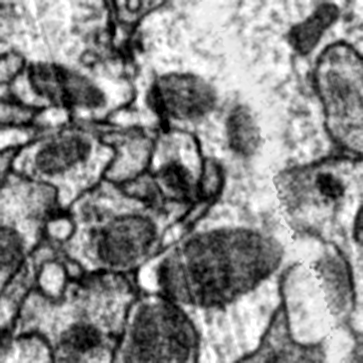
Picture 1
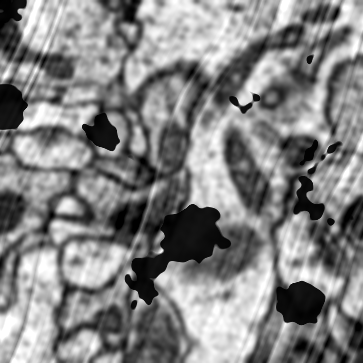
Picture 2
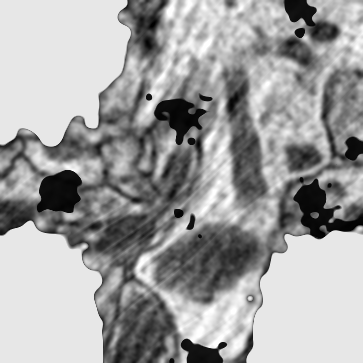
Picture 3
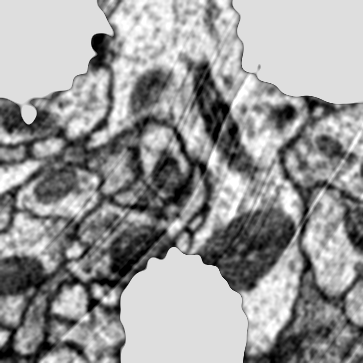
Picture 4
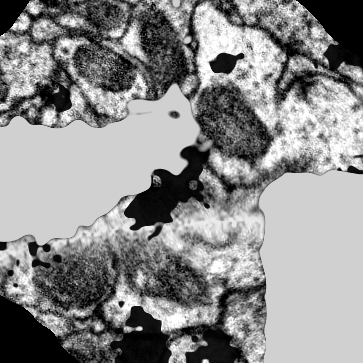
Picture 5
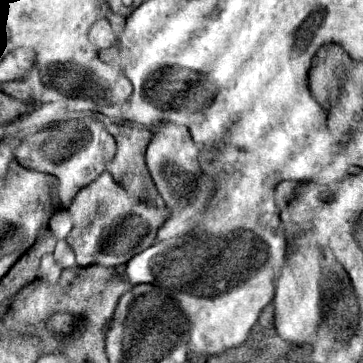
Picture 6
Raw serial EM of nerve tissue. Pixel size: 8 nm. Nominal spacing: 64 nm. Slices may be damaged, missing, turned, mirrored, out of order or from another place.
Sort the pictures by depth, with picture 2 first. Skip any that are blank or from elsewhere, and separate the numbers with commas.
2, 3, 4, 1, 6, 5

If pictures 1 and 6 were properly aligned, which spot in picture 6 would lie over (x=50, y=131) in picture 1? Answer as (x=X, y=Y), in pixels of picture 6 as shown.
(x=56, y=123)

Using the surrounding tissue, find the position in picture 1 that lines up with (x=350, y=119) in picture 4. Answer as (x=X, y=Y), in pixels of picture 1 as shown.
(x=361, y=163)

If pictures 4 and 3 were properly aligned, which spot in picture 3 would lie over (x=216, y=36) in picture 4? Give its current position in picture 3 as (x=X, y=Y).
(x=260, y=73)

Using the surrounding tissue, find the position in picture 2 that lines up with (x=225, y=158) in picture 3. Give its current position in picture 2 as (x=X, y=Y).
(x=213, y=149)

